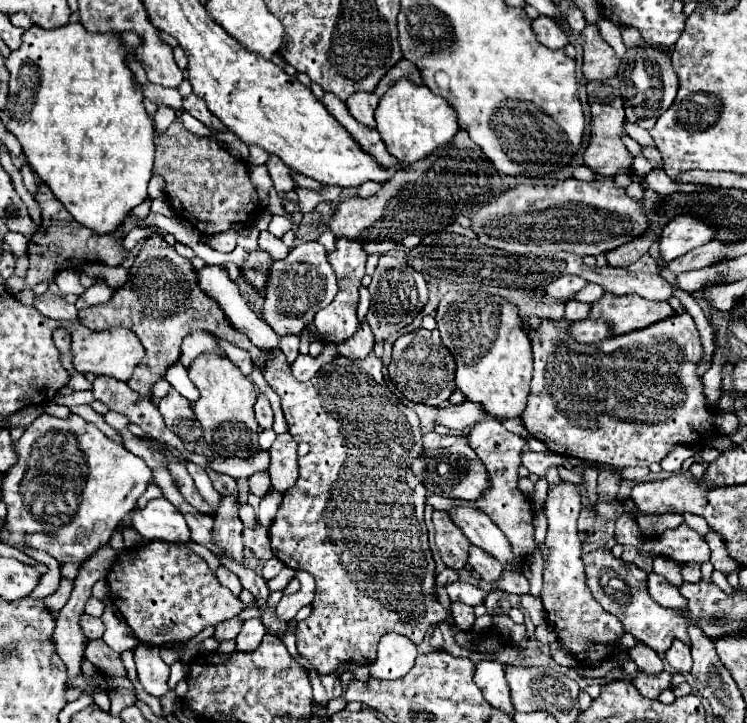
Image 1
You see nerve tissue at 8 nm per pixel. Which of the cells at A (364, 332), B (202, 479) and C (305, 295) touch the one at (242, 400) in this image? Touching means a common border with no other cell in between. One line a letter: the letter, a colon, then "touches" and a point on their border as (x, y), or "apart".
A: apart
B: apart
C: apart

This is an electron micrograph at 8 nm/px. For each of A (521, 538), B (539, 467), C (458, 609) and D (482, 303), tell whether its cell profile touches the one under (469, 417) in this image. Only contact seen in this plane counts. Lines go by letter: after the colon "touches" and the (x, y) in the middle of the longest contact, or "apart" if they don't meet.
A: touches (475, 423)
B: apart
C: apart
D: touches (478, 406)

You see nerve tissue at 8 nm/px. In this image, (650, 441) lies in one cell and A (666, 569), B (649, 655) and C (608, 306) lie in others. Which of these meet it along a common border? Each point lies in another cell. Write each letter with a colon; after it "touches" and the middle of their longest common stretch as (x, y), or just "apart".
A: apart
B: apart
C: touches (647, 326)

